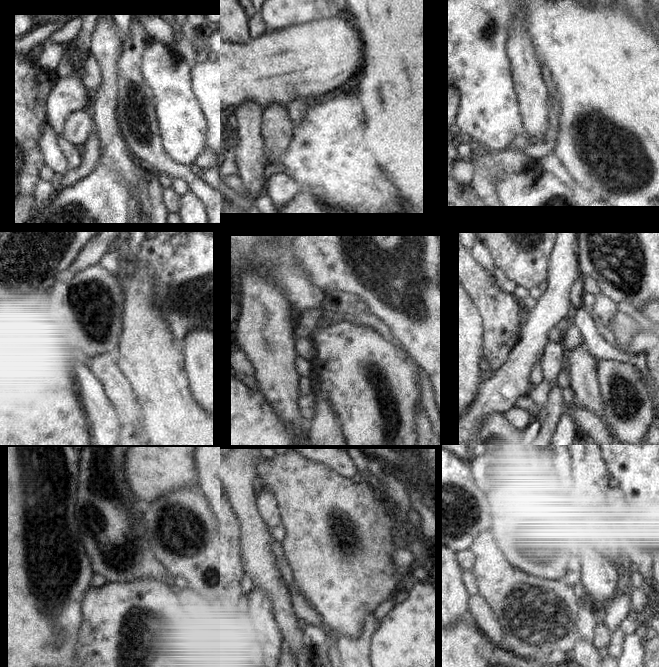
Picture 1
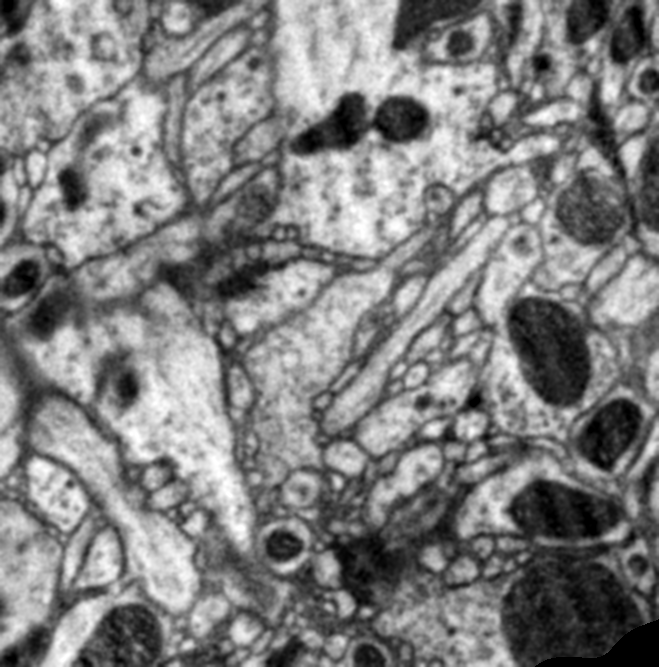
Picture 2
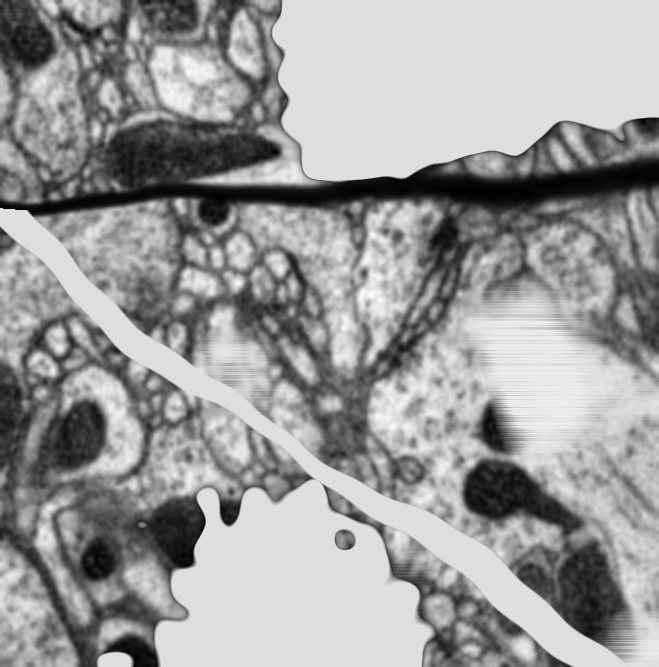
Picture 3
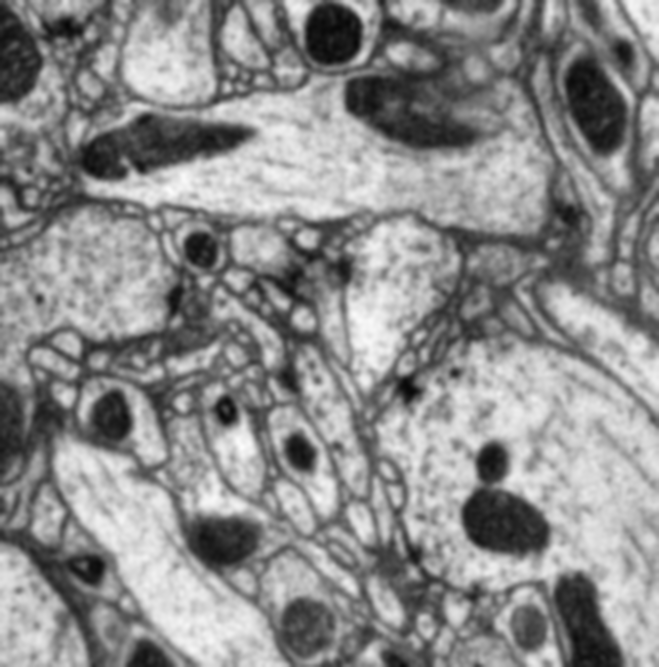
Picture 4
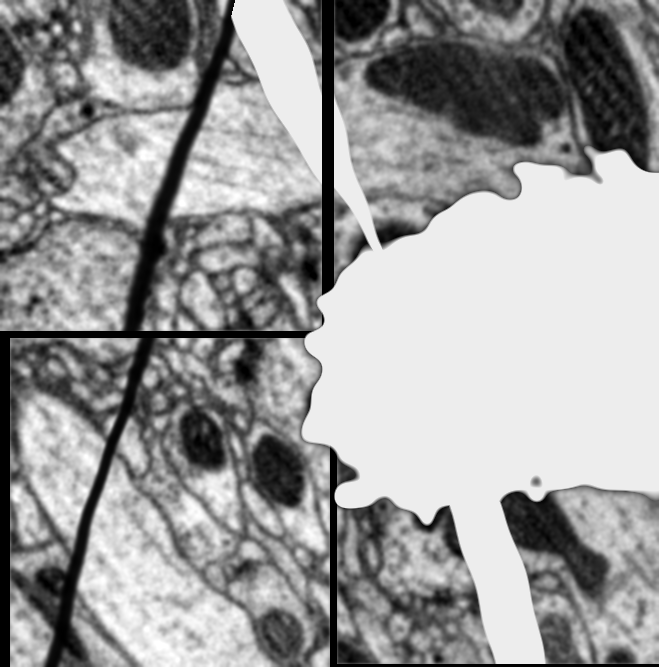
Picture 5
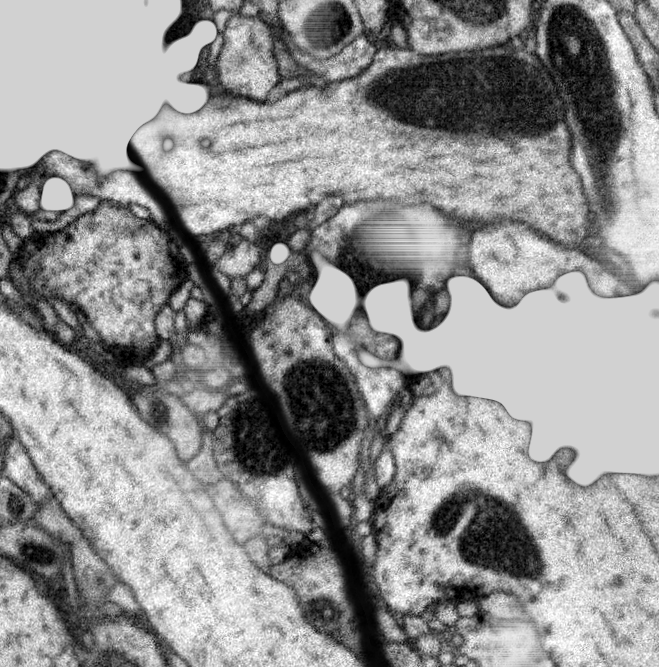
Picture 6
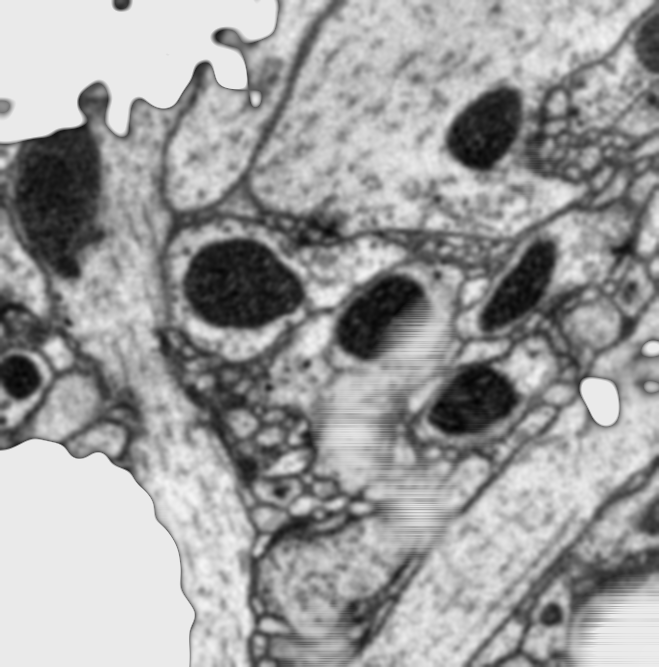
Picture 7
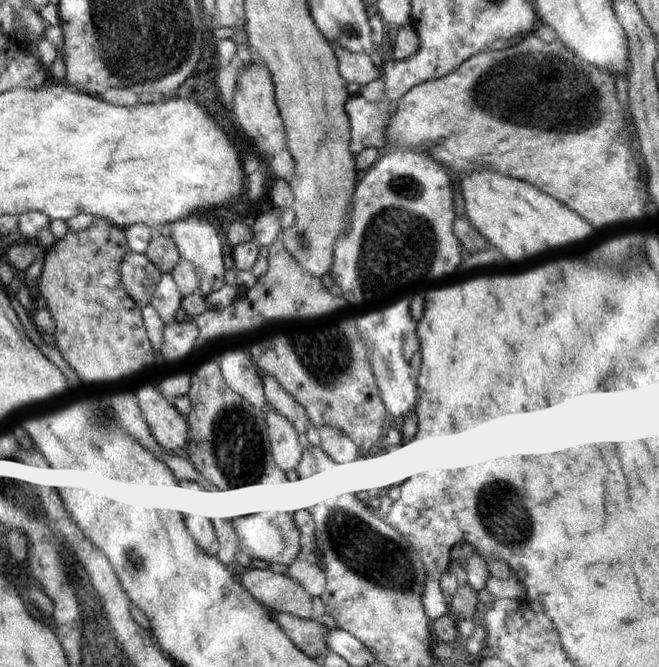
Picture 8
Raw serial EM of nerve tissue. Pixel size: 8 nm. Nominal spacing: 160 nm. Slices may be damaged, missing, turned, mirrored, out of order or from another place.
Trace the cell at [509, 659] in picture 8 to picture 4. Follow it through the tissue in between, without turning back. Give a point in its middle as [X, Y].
[526, 623]

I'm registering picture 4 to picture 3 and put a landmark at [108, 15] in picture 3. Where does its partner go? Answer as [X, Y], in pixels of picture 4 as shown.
[93, 19]

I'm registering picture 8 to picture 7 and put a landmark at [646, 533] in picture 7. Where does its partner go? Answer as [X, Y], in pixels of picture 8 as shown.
[80, 618]

